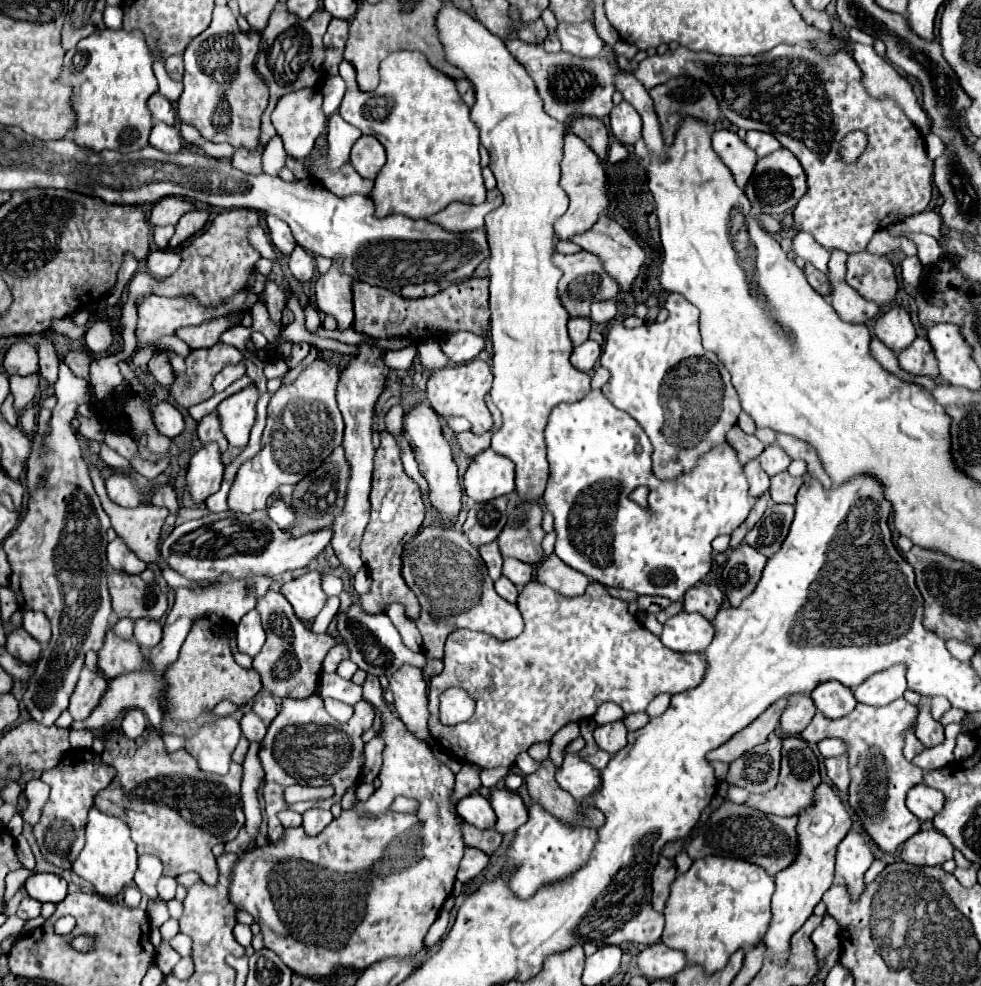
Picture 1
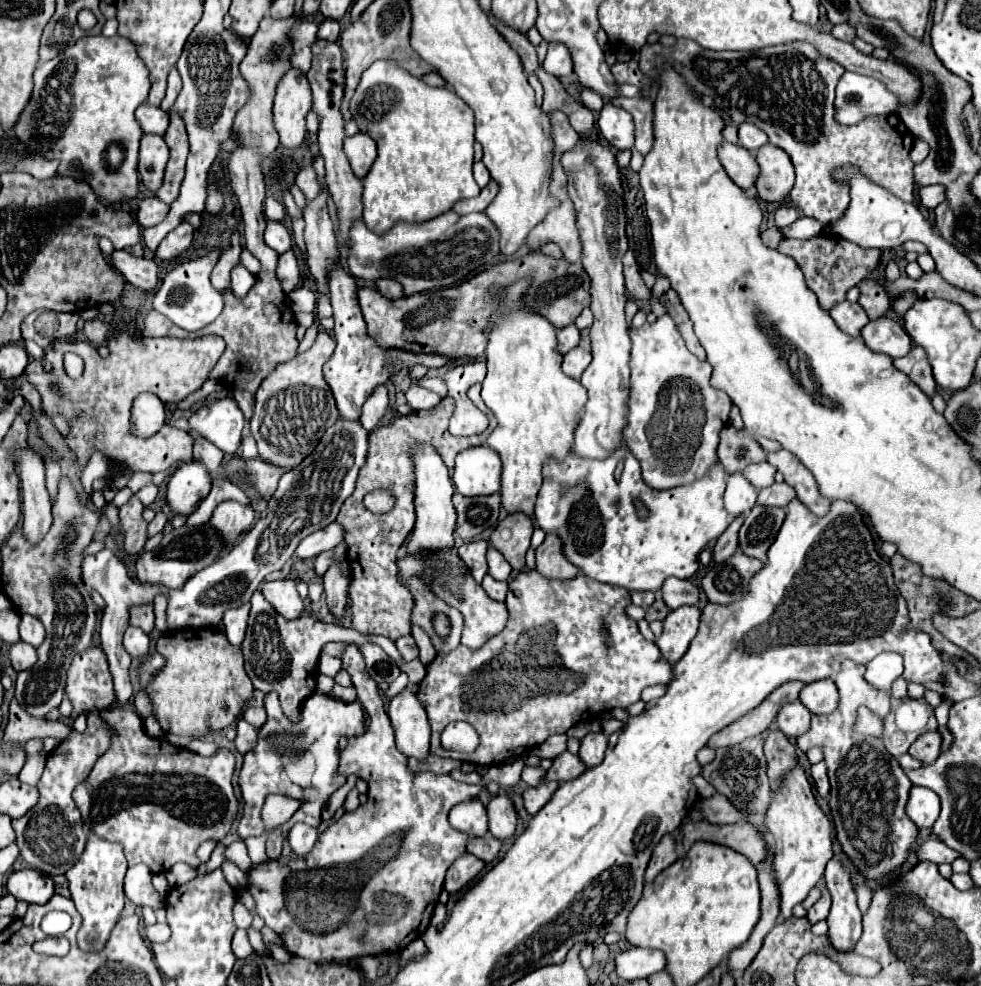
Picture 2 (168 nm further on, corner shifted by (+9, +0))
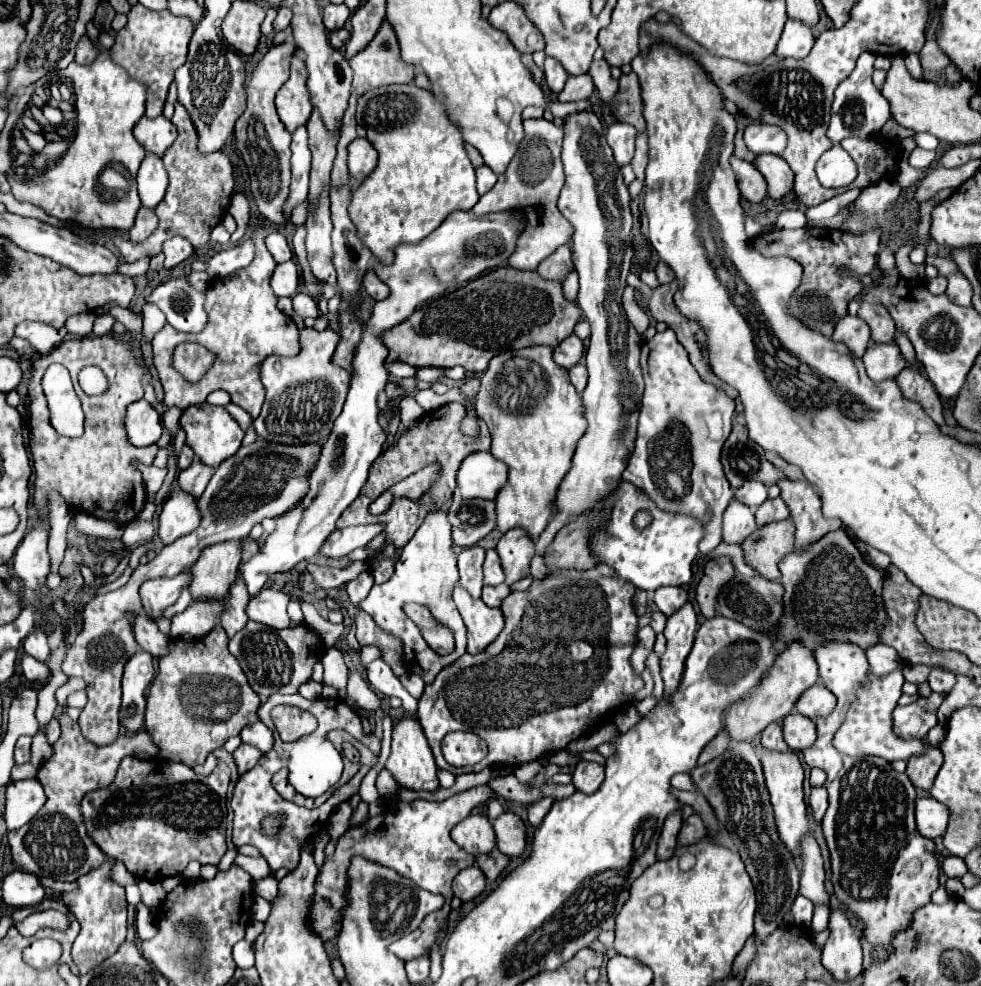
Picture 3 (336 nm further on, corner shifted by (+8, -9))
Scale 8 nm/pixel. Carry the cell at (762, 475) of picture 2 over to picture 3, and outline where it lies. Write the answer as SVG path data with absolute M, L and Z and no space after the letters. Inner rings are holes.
M746 481L740 489L736 489L734 499L740 499L740 503L748 507L758 507L768 499L768 489L760 481Z

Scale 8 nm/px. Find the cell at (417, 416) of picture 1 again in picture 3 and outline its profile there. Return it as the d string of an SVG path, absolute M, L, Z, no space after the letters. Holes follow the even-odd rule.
M436 509L432 513L428 513L426 521L420 525L420 529L414 533L414 537L410 539L410 543L402 549L400 561L396 563L394 575L380 585L374 585L368 593L368 597L364 597L358 607L368 613L374 623L384 629L384 633L396 637L398 641L402 641L402 651L404 651L404 665L410 673L420 675L424 679L424 683L432 683L436 679L436 675L448 667L450 663L454 663L458 657L462 657L466 653L466 627L464 621L456 609L456 605L452 603L452 591L458 585L458 569L456 569L456 553L452 551L452 537L450 537L450 523L448 523L448 515L442 509ZM406 603L420 603L424 607L428 607L428 611L432 613L432 617L448 627L454 633L454 651L448 655L438 655L422 637L420 627L404 613L404 605Z

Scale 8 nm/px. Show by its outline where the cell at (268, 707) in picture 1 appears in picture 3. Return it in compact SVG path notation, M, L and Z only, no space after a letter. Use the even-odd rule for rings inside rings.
M256 721L256 723L248 725L248 727L244 727L242 733L240 733L240 737L242 737L244 743L254 745L254 747L260 749L262 753L266 753L268 749L272 749L272 743L274 743L272 731L270 731L262 721Z

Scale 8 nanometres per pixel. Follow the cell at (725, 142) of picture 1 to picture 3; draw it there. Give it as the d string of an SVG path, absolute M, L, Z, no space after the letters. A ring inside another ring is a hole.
M732 157L730 163L736 173L738 189L740 189L742 197L750 203L760 203L766 197L766 183L764 183L762 175L758 173L758 169L752 163L742 161L738 157Z

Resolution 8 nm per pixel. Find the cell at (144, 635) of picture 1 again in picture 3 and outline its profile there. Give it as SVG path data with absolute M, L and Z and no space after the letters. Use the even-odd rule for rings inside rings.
M138 651L126 663L122 677L122 707L120 707L120 725L124 733L136 733L144 727L144 709L146 709L146 689L154 679L152 657L146 651Z

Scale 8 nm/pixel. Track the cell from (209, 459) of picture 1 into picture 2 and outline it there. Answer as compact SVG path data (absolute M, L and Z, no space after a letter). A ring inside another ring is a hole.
M185 462L177 468L167 484L167 502L175 514L191 514L209 494L211 474L201 462Z

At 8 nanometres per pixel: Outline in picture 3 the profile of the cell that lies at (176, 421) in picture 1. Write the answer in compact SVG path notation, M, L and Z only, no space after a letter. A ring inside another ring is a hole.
M144 399L128 405L124 419L126 435L134 447L148 447L162 435L158 411Z

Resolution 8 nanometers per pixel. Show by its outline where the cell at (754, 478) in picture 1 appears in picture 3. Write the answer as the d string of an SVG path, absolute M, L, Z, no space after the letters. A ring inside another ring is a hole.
M732 499L732 503L724 513L724 523L722 523L724 543L740 545L748 535L752 535L754 529L756 529L754 511L744 503L738 503L736 499Z

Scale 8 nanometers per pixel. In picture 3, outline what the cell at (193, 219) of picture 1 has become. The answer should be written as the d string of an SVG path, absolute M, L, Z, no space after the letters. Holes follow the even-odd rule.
M172 237L164 243L164 255L166 255L166 269L172 269L176 267L178 263L186 261L190 255L194 253L194 247L182 239L182 237Z

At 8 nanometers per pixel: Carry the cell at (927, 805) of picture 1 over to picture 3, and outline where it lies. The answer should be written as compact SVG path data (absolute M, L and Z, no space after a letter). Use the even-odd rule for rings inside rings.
M918 797L916 799L916 825L924 837L936 839L942 837L948 827L950 811L940 801L932 797Z

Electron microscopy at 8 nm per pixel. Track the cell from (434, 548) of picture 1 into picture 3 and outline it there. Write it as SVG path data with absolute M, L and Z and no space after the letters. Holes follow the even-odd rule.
M462 587L454 589L454 603L468 627L468 653L482 653L504 627L502 611L484 605L482 599L472 599Z

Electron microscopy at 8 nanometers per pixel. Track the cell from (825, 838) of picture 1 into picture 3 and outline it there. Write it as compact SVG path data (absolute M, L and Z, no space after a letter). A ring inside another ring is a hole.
M760 747L760 761L762 761L770 801L774 805L774 815L776 815L776 825L778 825L780 839L790 849L790 853L798 859L800 857L800 847L798 847L800 837L810 833L808 817L806 817L806 803L804 803L804 793L802 793L804 769L802 769L800 759L794 751L778 753L778 751L764 751L764 747Z

